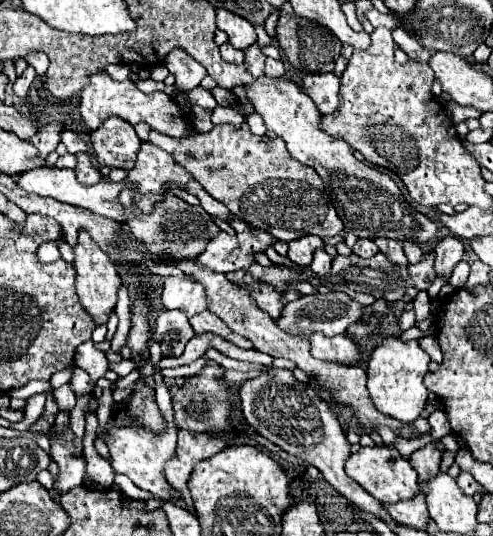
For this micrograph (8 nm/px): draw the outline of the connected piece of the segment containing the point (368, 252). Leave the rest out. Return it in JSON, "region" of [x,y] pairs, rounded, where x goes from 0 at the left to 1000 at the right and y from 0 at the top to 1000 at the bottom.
{"region":[[[734,444],[734,448],[726,448],[726,451],[718,455],[714,470],[718,470],[722,478],[730,478],[730,481],[751,481],[751,478],[767,474],[767,459],[763,459],[755,448]]]}

